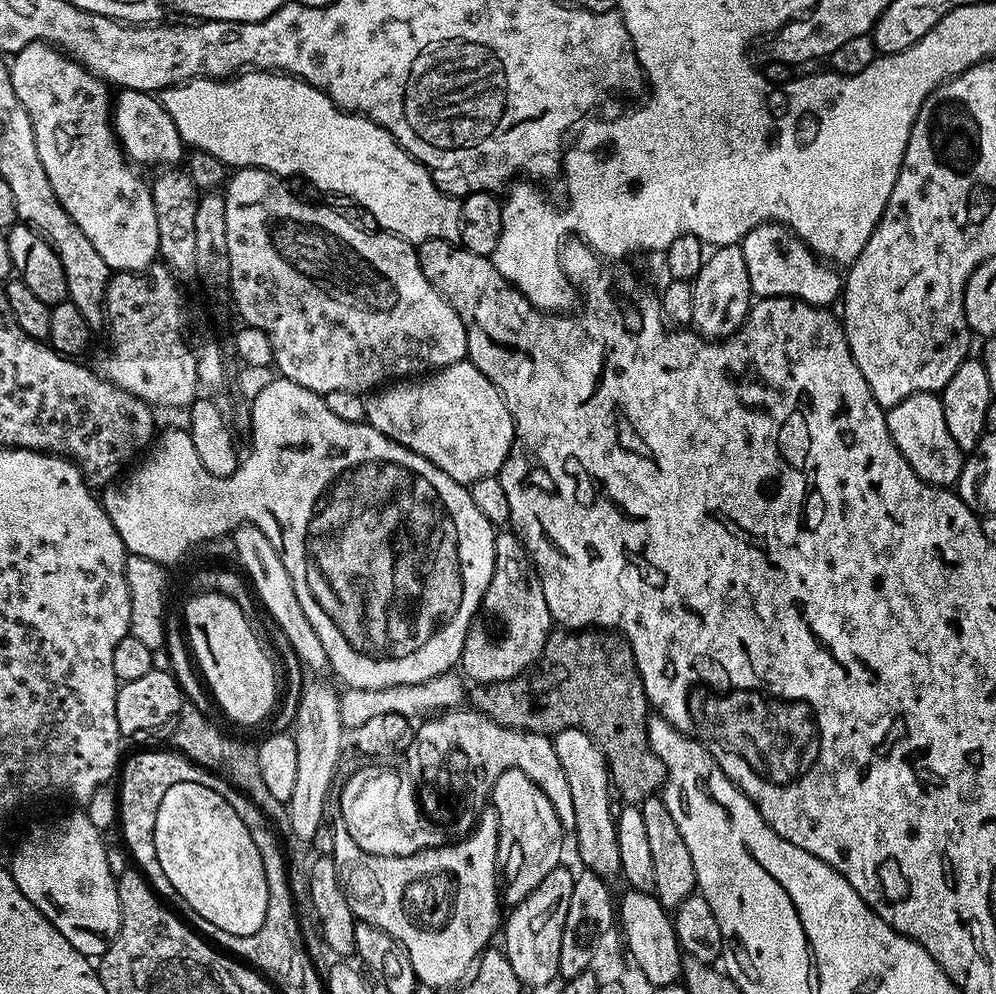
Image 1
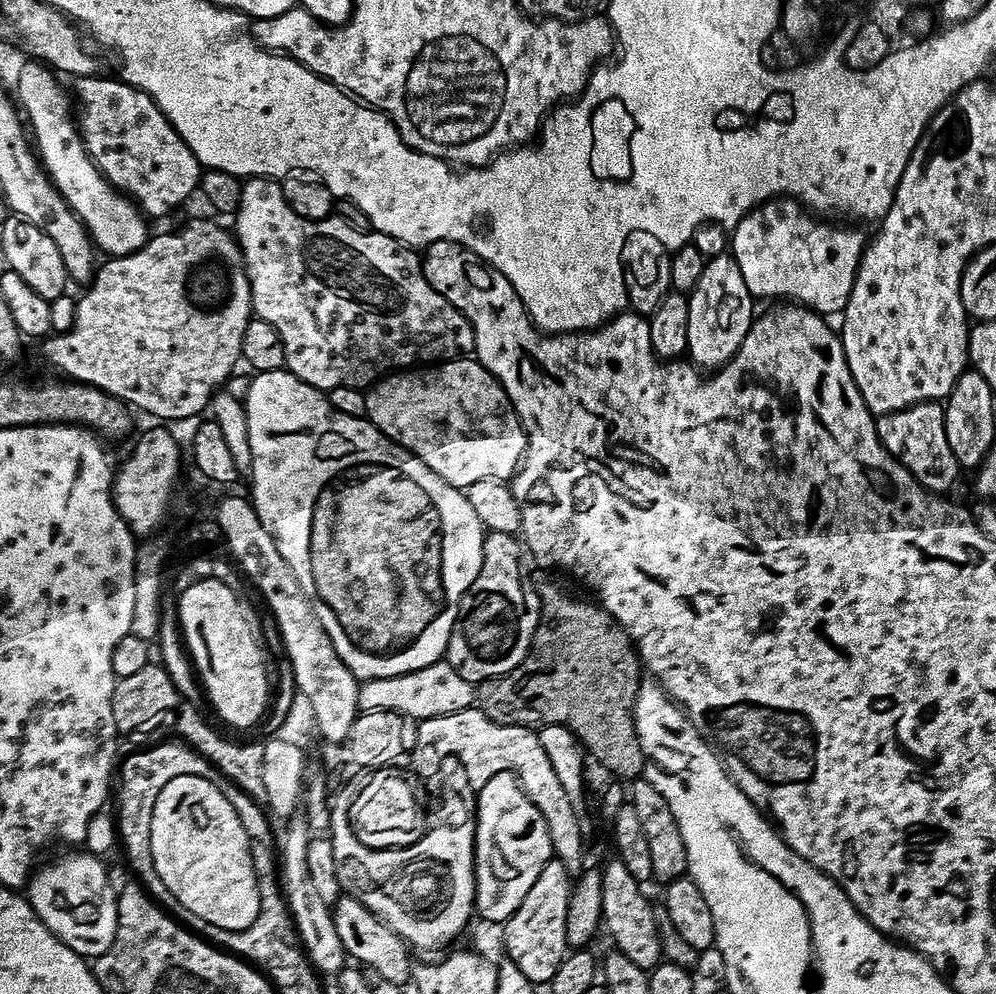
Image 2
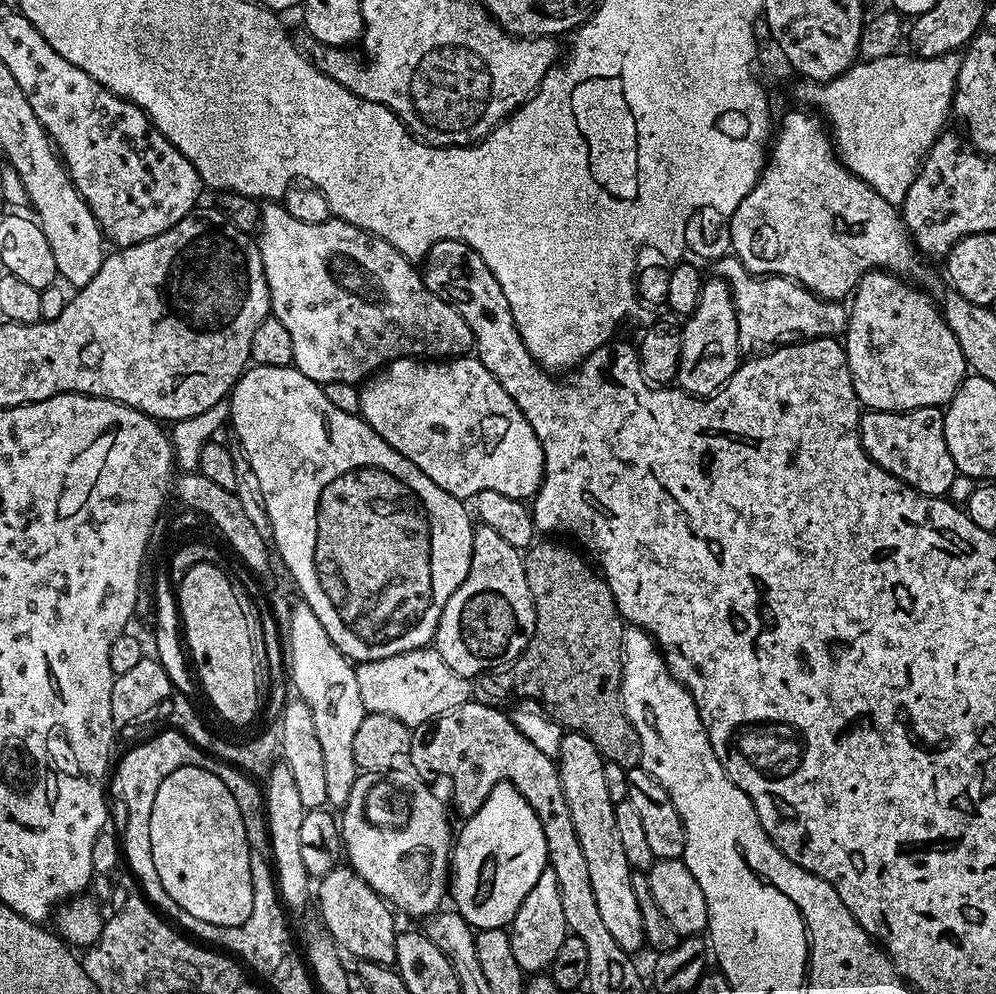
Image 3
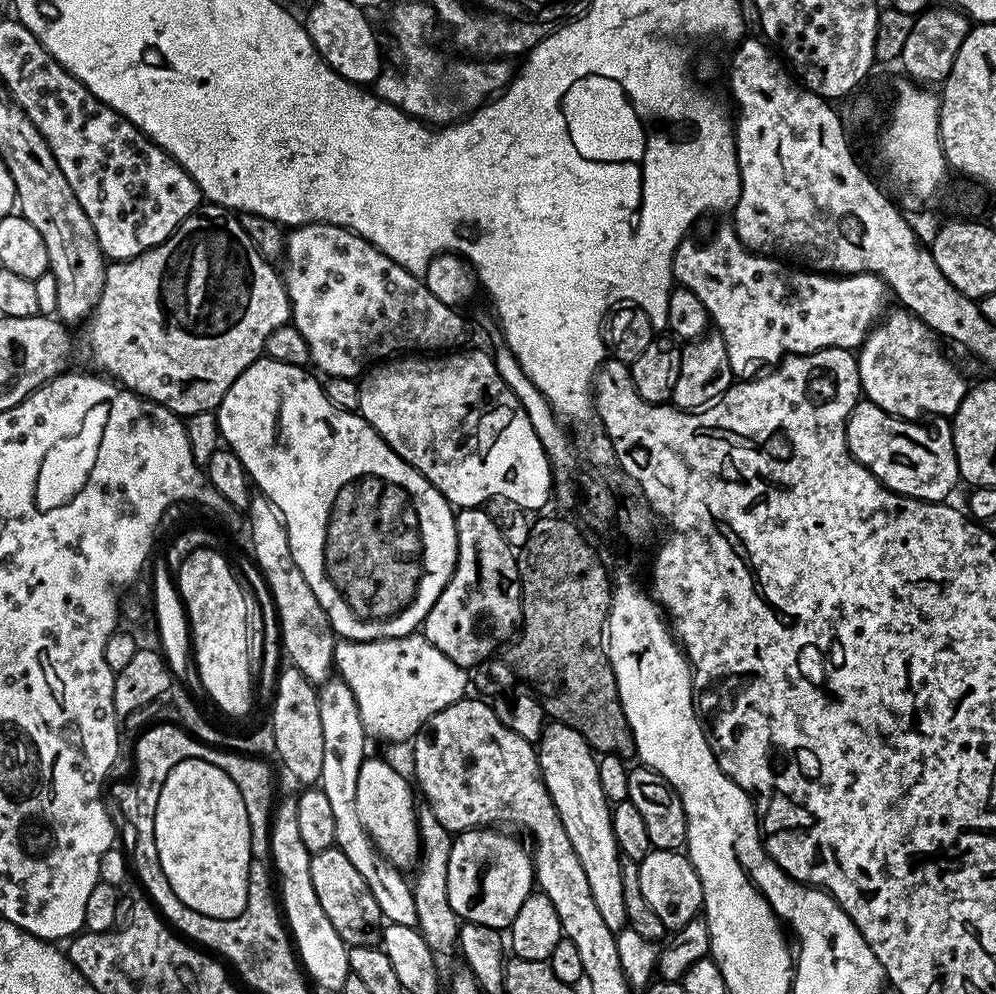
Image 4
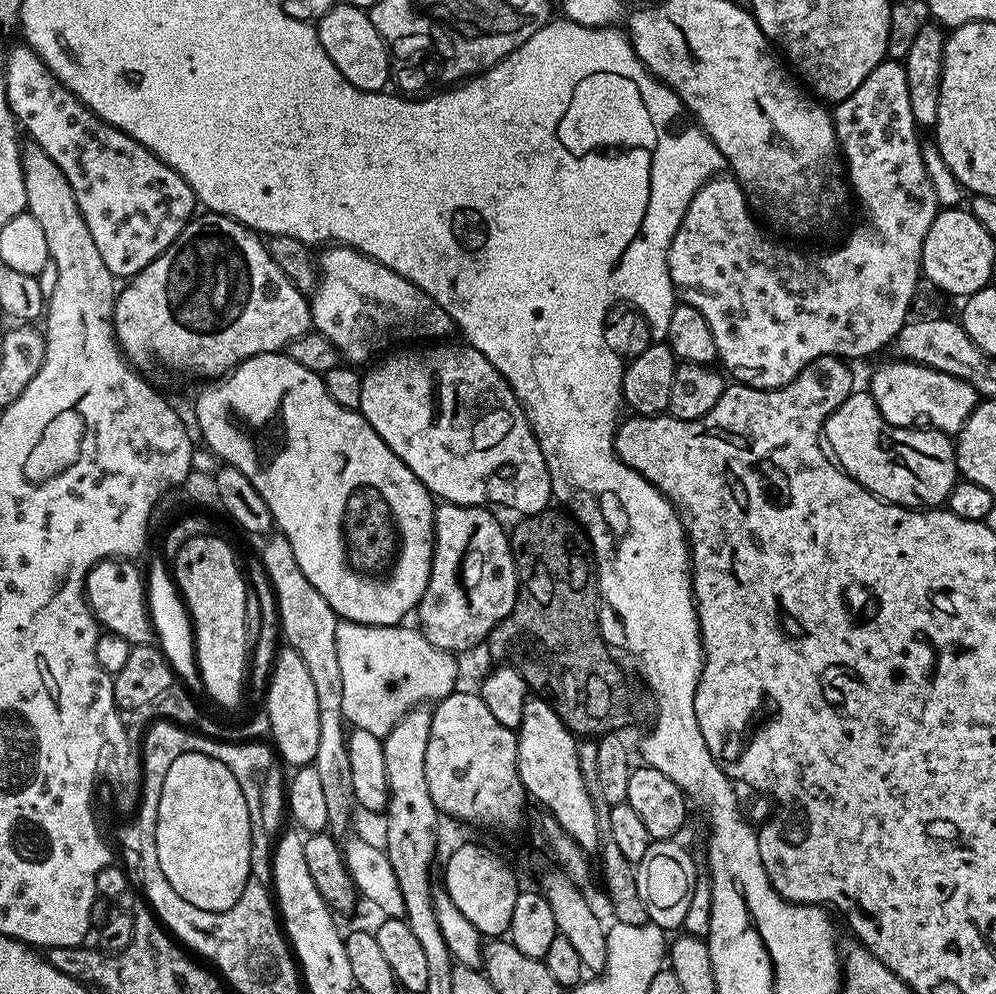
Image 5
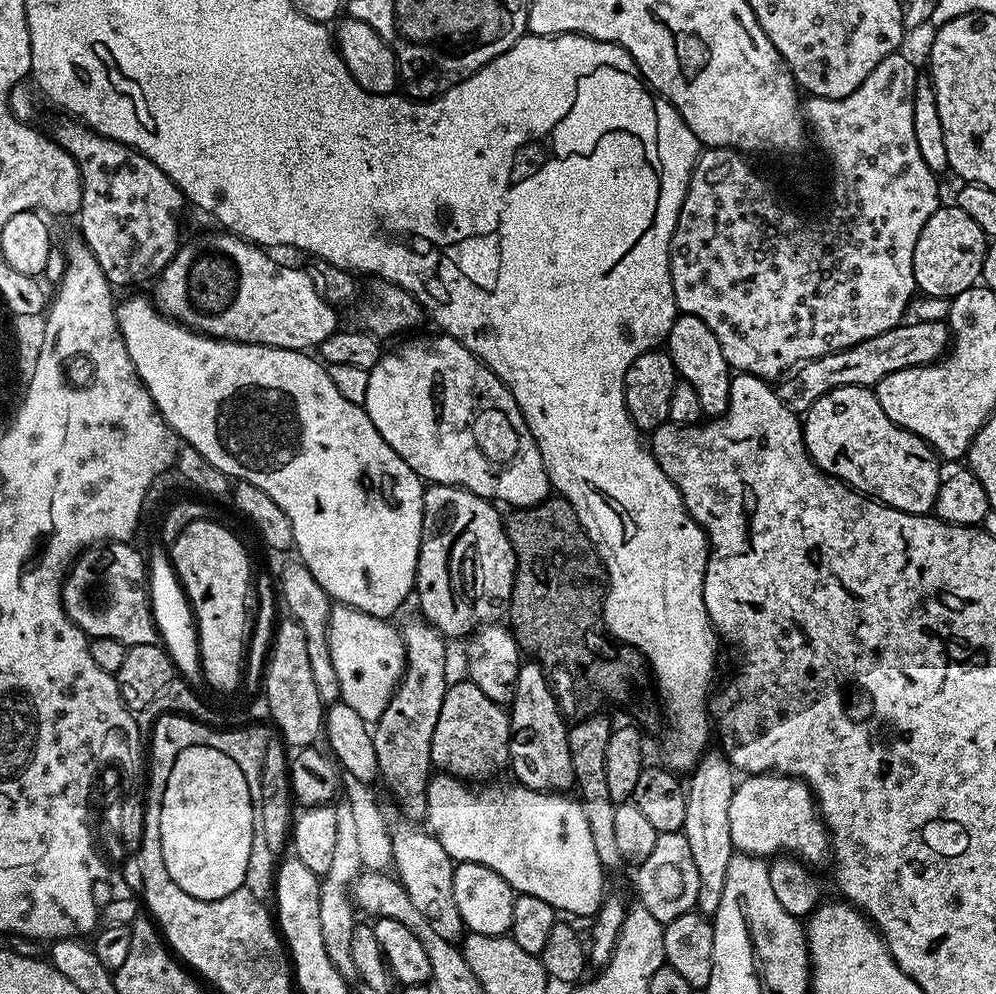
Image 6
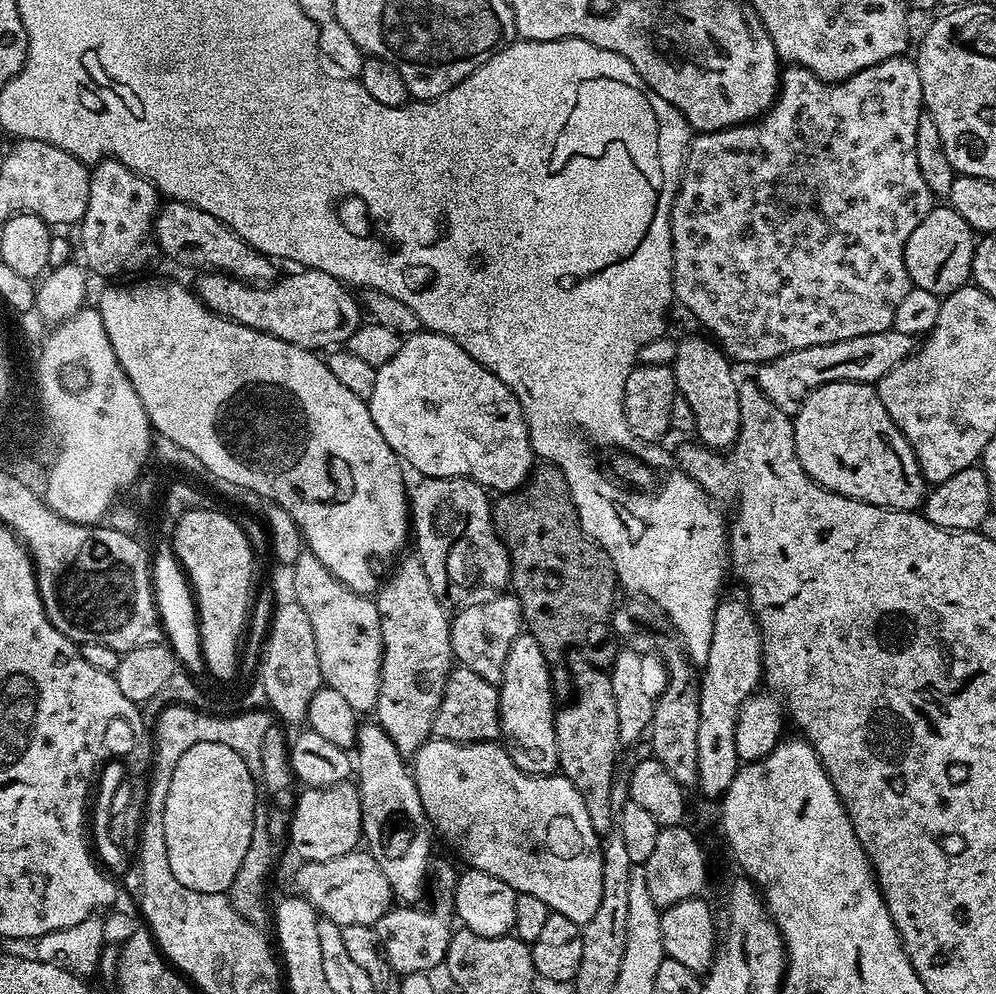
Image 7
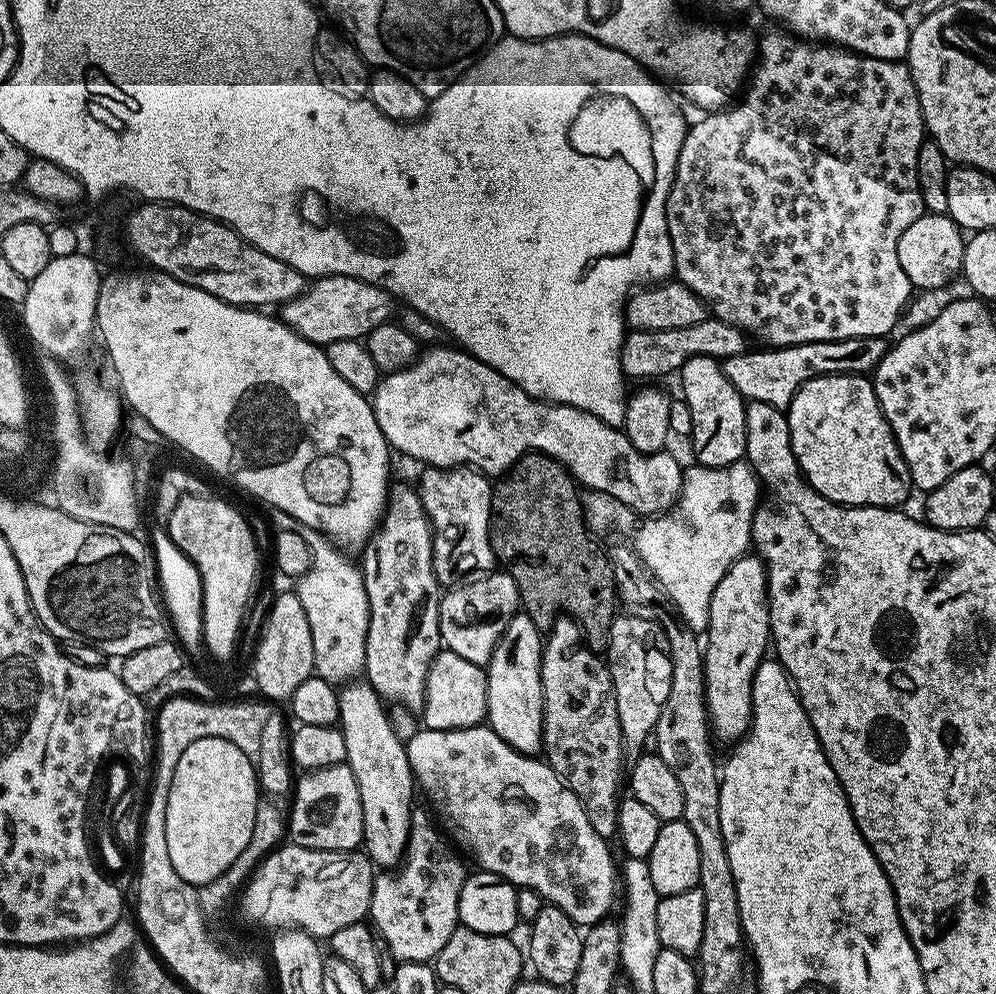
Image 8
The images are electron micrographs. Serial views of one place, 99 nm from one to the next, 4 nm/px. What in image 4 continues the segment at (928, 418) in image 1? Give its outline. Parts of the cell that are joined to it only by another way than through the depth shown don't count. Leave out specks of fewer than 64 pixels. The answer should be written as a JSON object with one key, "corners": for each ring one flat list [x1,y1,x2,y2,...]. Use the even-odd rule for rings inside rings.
{"corners":[[861,398,856,401,844,433,850,455,892,492,915,500,944,502,961,483,949,417,937,416,927,422,904,420]]}

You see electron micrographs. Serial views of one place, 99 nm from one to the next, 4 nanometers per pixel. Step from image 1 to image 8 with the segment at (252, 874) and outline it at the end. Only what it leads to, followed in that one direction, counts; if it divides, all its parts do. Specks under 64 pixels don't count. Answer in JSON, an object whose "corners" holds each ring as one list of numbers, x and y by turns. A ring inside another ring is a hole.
{"corners":[[199,740,190,742,186,750,180,752,178,766,174,766,174,778,170,782,170,794,168,795,168,805,166,806,166,846,170,849,170,862,174,862,174,870,178,870,178,878,182,878,187,884,201,886,212,883,217,876,230,869,232,860,238,858,240,852,244,851,247,846,249,836,254,834,255,818,258,813,256,807,256,792,258,796,258,781,254,766,248,763,246,754,234,746,234,742,229,740]]}

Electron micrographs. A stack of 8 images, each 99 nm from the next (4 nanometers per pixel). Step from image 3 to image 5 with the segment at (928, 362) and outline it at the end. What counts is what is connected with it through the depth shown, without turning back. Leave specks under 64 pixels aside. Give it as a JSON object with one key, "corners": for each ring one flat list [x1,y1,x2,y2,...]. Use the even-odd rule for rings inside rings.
{"corners":[[892,358,873,374,868,390,879,412,892,425,934,427,949,434,959,433,980,400,974,388,964,380,899,358]]}

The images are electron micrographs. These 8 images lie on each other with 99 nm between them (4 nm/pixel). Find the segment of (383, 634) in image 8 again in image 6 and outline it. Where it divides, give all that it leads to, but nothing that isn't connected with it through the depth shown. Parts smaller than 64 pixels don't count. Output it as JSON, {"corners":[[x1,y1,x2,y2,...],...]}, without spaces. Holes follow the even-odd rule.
{"corners":[[417,618,413,624,402,628,404,638,404,676,380,717,374,721,372,741,374,754,378,754,379,775,384,784,396,795,396,800,412,818,424,816,426,790,433,775,430,746,434,738,434,726,438,726,438,713,442,711,442,698,446,694,450,677,444,671,448,668,448,648,445,637,433,628,427,620]]}

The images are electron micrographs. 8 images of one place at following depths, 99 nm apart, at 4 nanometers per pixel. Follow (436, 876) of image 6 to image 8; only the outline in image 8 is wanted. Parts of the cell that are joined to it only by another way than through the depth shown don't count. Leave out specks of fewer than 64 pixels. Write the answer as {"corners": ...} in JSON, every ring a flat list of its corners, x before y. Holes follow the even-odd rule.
{"corners":[[348,682,339,689,340,718,338,727,346,738,346,763,358,782,358,794,362,798,362,814,364,815,363,851,373,865,384,870,392,870,404,860,404,852,408,848,408,835,412,829,412,788,414,792,414,777,408,761,408,750,405,741,400,740,398,733,392,729,388,721,389,709,385,701,367,682]]}

